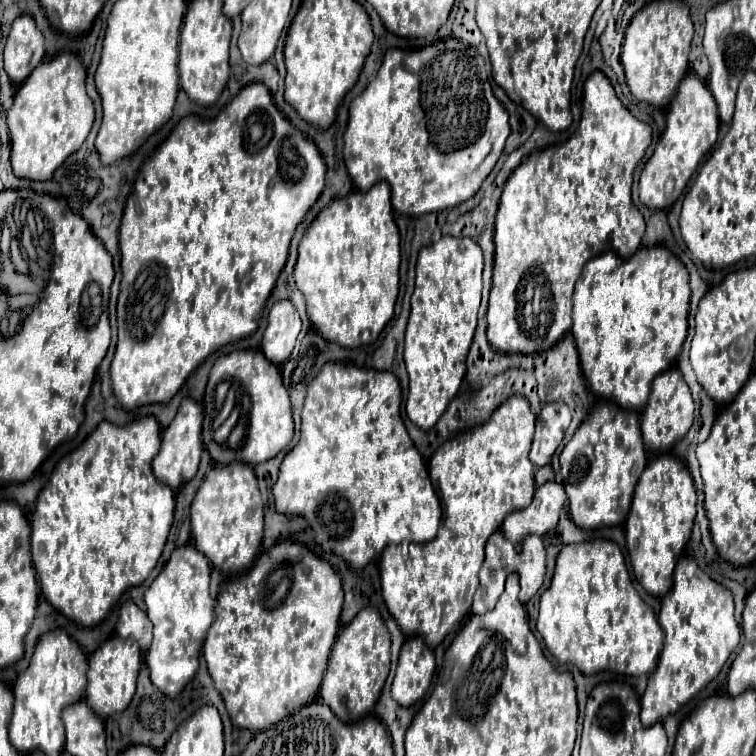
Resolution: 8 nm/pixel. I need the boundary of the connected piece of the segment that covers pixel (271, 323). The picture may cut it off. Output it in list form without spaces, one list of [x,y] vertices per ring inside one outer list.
[[[280,300],[272,306],[268,314],[268,328],[262,338],[262,352],[272,364],[282,364],[298,338],[300,316],[292,302]]]

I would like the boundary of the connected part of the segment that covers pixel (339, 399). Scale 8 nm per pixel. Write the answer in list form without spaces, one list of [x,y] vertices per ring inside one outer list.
[[[326,364],[308,388],[300,442],[284,456],[272,490],[278,512],[304,516],[316,534],[316,542],[324,550],[342,556],[356,570],[378,558],[388,544],[432,540],[440,526],[442,506],[428,478],[424,458],[400,418],[400,400],[400,384],[392,372]]]

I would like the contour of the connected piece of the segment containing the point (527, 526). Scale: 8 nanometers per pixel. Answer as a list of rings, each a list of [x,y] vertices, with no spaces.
[[[546,482],[546,484],[538,486],[534,500],[528,508],[514,510],[506,516],[506,520],[502,524],[504,536],[512,544],[518,544],[528,534],[542,536],[542,534],[554,530],[566,500],[568,500],[568,496],[566,496],[562,484]]]

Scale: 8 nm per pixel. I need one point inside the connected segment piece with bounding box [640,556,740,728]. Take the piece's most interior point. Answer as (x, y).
(697, 615)

